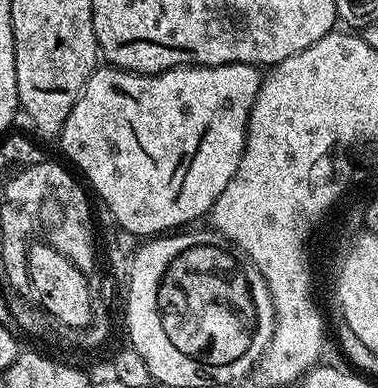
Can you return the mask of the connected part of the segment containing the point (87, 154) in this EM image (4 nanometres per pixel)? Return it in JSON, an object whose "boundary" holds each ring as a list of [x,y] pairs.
{"boundary":[[[101,64],[101,65],[98,65],[98,67],[97,67],[97,69],[96,69],[96,70],[94,70],[94,71],[93,71],[93,75],[92,75],[92,76],[91,76],[91,77],[90,77],[90,78],[89,78],[89,79],[88,79],[88,80],[87,80],[87,84],[86,84],[86,85],[85,85],[85,87],[84,87],[84,88],[83,88],[83,92],[82,92],[82,93],[81,93],[81,95],[80,95],[80,96],[79,96],[79,100],[75,100],[75,108],[71,108],[71,116],[67,116],[67,120],[66,120],[66,121],[65,121],[65,123],[64,123],[64,124],[63,124],[63,128],[62,128],[62,129],[61,129],[61,132],[60,132],[60,135],[59,135],[59,141],[61,141],[61,150],[62,150],[62,152],[63,152],[63,153],[65,153],[65,154],[66,154],[66,156],[67,156],[67,157],[69,157],[69,158],[70,158],[70,160],[71,160],[71,161],[73,161],[73,162],[74,162],[74,164],[75,164],[75,165],[77,165],[77,166],[78,166],[78,168],[79,168],[79,169],[81,169],[81,174],[82,174],[82,175],[81,175],[81,174],[80,174],[80,177],[81,177],[81,178],[82,178],[82,179],[84,179],[84,181],[85,181],[85,182],[86,182],[86,183],[88,183],[88,185],[89,185],[89,186],[90,186],[90,187],[91,187],[91,190],[92,190],[92,186],[91,186],[91,185],[93,185],[93,190],[94,190],[94,191],[93,191],[93,190],[92,190],[92,193],[93,193],[93,194],[94,194],[94,195],[96,195],[96,194],[95,194],[95,193],[97,193],[97,194],[98,194],[98,196],[99,196],[99,197],[101,197],[101,198],[102,198],[102,200],[103,200],[103,201],[105,201],[105,206],[106,206],[106,208],[107,208],[107,209],[109,209],[109,210],[110,210],[110,212],[111,212],[111,213],[113,213],[113,218],[114,218],[114,220],[115,220],[115,221],[117,221],[117,223],[116,223],[116,225],[117,225],[117,226],[118,226],[118,227],[120,227],[120,228],[123,228],[123,229],[126,229],[126,230],[127,230],[127,232],[131,232],[131,233],[133,233],[133,234],[135,234],[135,235],[136,235],[136,236],[161,236],[161,235],[164,235],[164,234],[165,234],[165,233],[166,233],[166,232],[173,232],[173,231],[176,231],[176,230],[177,230],[177,229],[178,229],[178,228],[185,228],[185,227],[188,227],[188,226],[189,226],[189,225],[190,225],[190,224],[193,224],[193,223],[189,223],[189,224],[188,224],[188,222],[193,222],[193,221],[195,221],[195,220],[196,220],[196,218],[201,218],[201,217],[203,217],[203,216],[204,216],[204,214],[205,214],[205,217],[206,217],[206,215],[208,215],[208,214],[209,214],[209,213],[210,213],[210,211],[212,211],[212,209],[213,209],[213,205],[214,205],[214,204],[215,204],[215,200],[219,200],[219,192],[223,192],[223,188],[227,188],[227,183],[229,183],[229,181],[230,181],[230,180],[231,180],[231,176],[235,176],[235,168],[239,168],[239,160],[240,160],[240,159],[241,159],[241,157],[242,157],[242,156],[243,156],[243,148],[244,148],[244,147],[245,147],[245,137],[246,137],[246,136],[247,136],[247,128],[248,128],[248,127],[249,127],[249,117],[250,117],[250,116],[251,116],[251,108],[252,108],[252,107],[253,107],[253,105],[254,105],[254,104],[255,104],[255,96],[256,96],[256,95],[257,95],[257,93],[258,93],[258,92],[259,92],[259,88],[260,88],[260,87],[261,87],[261,80],[262,80],[262,77],[263,77],[263,74],[262,74],[262,71],[261,71],[261,70],[260,70],[260,69],[258,69],[258,67],[256,67],[256,66],[248,66],[248,65],[247,65],[247,64],[223,64],[223,65],[222,65],[222,66],[177,66],[177,67],[176,67],[176,68],[174,68],[174,70],[165,70],[165,71],[164,71],[164,72],[163,72],[163,73],[162,73],[162,74],[136,74],[136,73],[135,73],[135,72],[131,72],[131,71],[130,71],[130,70],[121,70],[121,69],[119,69],[119,68],[118,68],[118,66],[110,66],[110,65],[108,65],[108,64]]]}

